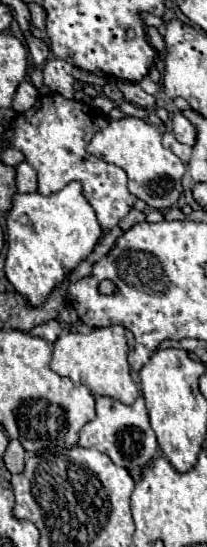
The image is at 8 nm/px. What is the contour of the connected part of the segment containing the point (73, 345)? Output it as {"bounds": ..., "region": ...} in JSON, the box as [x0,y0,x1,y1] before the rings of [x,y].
{"bounds":[51,326,139,404],"region":[[[105,326],[95,328],[89,334],[79,332],[63,332],[53,344],[51,370],[59,376],[71,378],[73,382],[81,382],[93,394],[103,394],[115,398],[123,404],[133,404],[139,396],[139,388],[131,378],[131,370],[127,364],[127,338],[123,326]]]}

